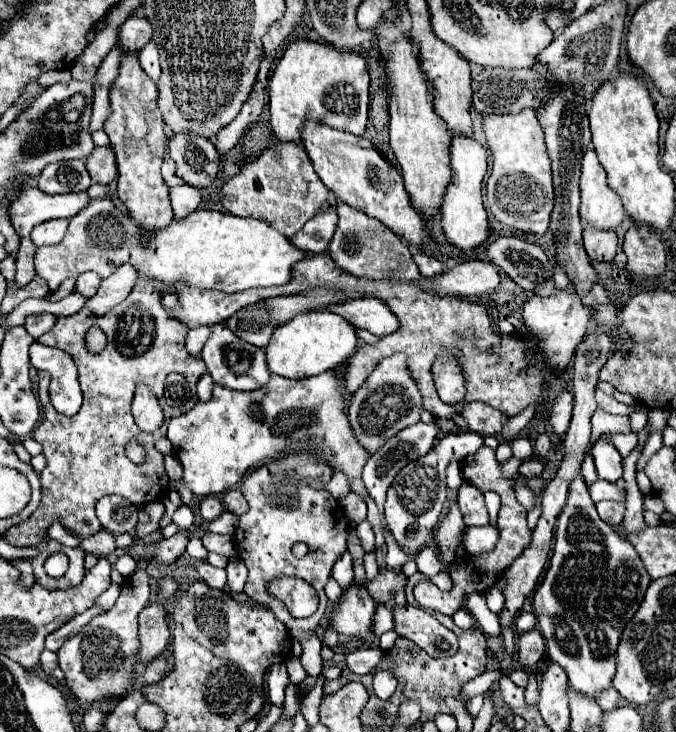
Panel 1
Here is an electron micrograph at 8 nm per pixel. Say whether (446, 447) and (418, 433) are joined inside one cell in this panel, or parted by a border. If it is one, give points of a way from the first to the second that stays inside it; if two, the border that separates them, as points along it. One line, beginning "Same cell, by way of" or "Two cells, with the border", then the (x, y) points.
Two cells, with the border (385, 506), (388, 489), (391, 487), (393, 480), (396, 479), (397, 474), (407, 464), (428, 455), (436, 446), (436, 441), (438, 441), (441, 435)

